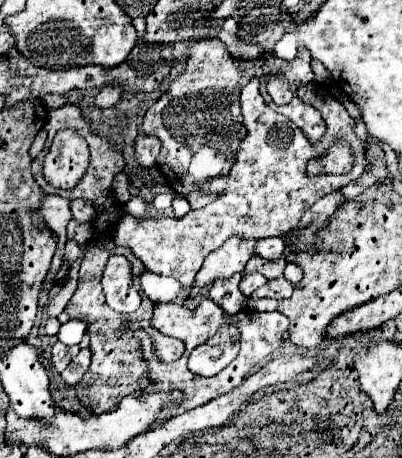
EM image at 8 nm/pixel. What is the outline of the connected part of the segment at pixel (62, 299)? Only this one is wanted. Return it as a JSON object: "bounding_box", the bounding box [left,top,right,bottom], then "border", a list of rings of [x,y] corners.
{"bounding_box":[46,280,76,318],"border":[[[68,280],[68,282],[50,298],[50,304],[48,304],[48,310],[46,310],[50,318],[52,318],[52,316],[58,316],[58,314],[66,308],[66,304],[68,304],[68,300],[72,298],[74,290],[76,290],[76,284],[72,284],[72,280]]]}

